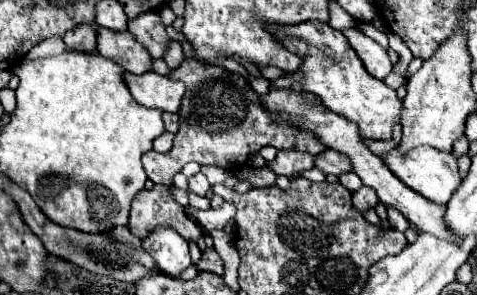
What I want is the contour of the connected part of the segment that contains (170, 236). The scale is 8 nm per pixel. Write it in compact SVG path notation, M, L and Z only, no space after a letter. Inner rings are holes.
M157 226L151 230L151 234L141 240L141 246L153 256L159 270L167 276L179 276L191 266L187 240L167 226Z

